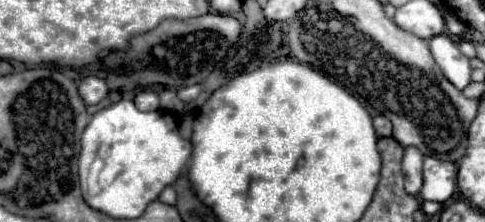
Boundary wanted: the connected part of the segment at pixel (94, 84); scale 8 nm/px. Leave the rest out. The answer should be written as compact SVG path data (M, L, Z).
M95 76L83 78L81 84L79 84L79 96L83 98L83 102L85 102L87 106L91 106L91 104L99 104L99 102L107 96L107 92L109 92L107 84L105 84L103 80L95 78Z

